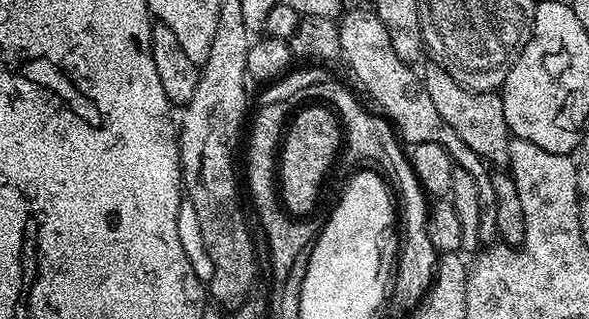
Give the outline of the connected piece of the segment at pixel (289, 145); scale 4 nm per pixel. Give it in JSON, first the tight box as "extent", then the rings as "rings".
{"extent":[278,104,343,216],"rings":[[[313,104],[300,109],[288,123],[282,147],[280,149],[278,163],[279,196],[284,209],[293,216],[307,216],[319,196],[323,180],[333,162],[336,154],[339,154],[343,142],[342,128],[337,116],[323,104]]]}

